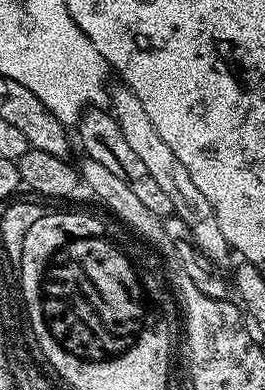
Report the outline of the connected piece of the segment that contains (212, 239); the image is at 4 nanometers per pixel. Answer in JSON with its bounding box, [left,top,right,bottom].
[109,85,233,265]

